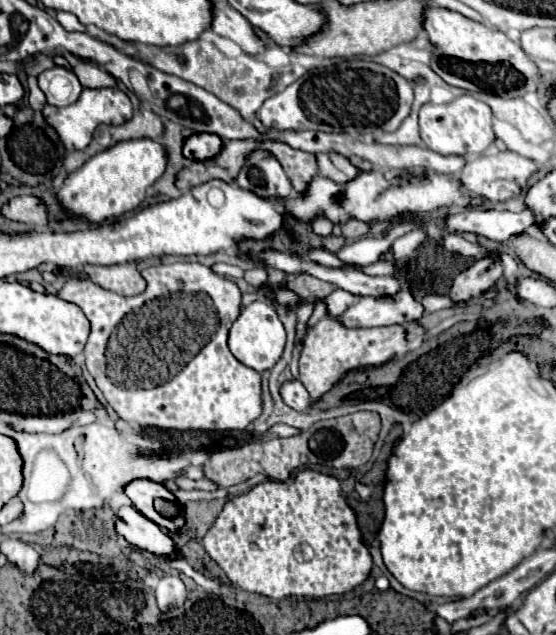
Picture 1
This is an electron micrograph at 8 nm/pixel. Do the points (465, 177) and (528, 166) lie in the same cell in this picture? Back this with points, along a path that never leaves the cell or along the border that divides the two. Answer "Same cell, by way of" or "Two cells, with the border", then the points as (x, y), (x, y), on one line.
Same cell, by way of (496, 165)

